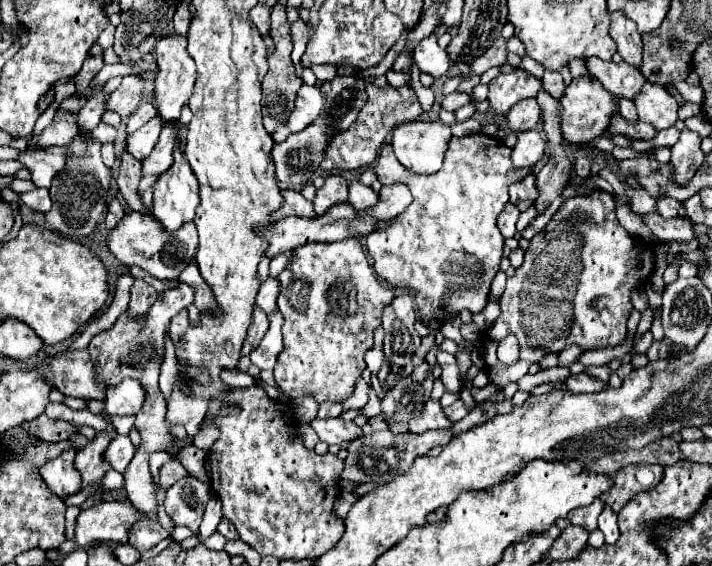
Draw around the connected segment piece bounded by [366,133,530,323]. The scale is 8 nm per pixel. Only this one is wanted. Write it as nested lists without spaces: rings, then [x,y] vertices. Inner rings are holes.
[[[482,133],[452,137],[442,169],[432,175],[416,175],[400,165],[390,143],[382,147],[378,163],[374,167],[378,181],[382,185],[394,183],[408,185],[414,201],[388,227],[372,231],[366,237],[366,251],[372,257],[372,269],[380,279],[390,283],[392,287],[408,289],[414,293],[416,309],[424,323],[430,323],[432,319],[454,317],[462,309],[478,313],[486,307],[490,281],[498,273],[504,247],[504,237],[496,227],[496,219],[504,209],[504,205],[508,203],[508,187],[530,173],[530,169],[514,171],[510,153],[512,149],[508,149],[504,143]]]

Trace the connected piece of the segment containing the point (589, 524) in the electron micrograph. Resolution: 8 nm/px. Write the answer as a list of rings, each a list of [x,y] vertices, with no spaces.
[[[596,499],[596,503],[592,503],[592,505],[572,509],[568,513],[568,519],[572,525],[578,525],[590,533],[590,531],[598,529],[598,515],[602,513],[602,509],[604,509],[604,503],[600,503],[600,499]]]

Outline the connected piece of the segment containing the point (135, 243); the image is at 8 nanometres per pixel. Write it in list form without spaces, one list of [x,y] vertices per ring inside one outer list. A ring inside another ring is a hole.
[[[128,213],[124,219],[108,233],[106,245],[112,251],[112,255],[122,261],[124,265],[136,265],[142,267],[146,273],[158,277],[158,279],[178,279],[178,275],[184,271],[186,261],[190,261],[196,255],[198,249],[198,235],[194,223],[182,225],[178,231],[168,233],[160,227],[160,223],[152,215],[142,213]]]

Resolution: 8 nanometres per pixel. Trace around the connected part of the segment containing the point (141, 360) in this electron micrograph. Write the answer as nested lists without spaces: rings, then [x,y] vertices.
[[[180,283],[176,289],[168,289],[162,293],[162,299],[158,299],[150,307],[148,321],[144,325],[128,319],[128,315],[120,315],[108,331],[98,333],[88,345],[88,353],[96,363],[96,379],[100,379],[100,383],[104,383],[106,387],[112,387],[126,377],[138,379],[144,373],[148,359],[156,359],[156,357],[164,359],[164,331],[170,327],[170,319],[180,309],[192,303],[194,303],[194,289]]]

